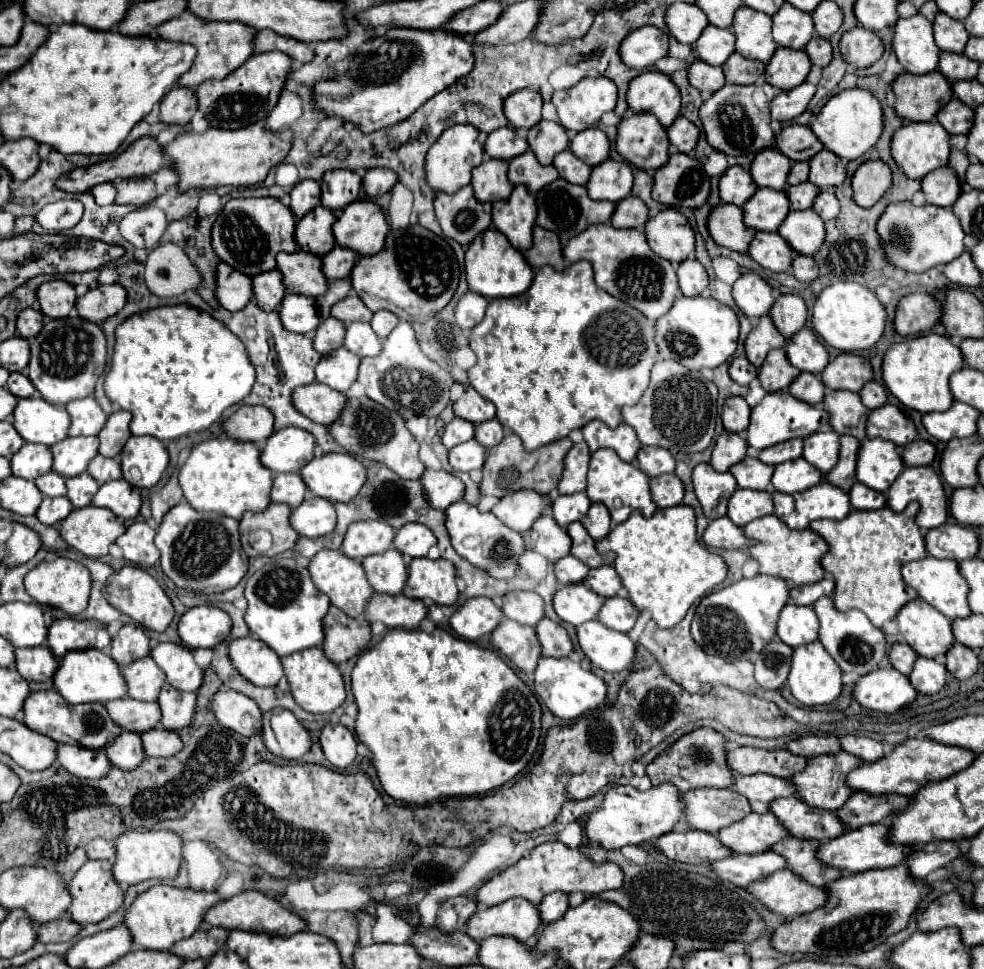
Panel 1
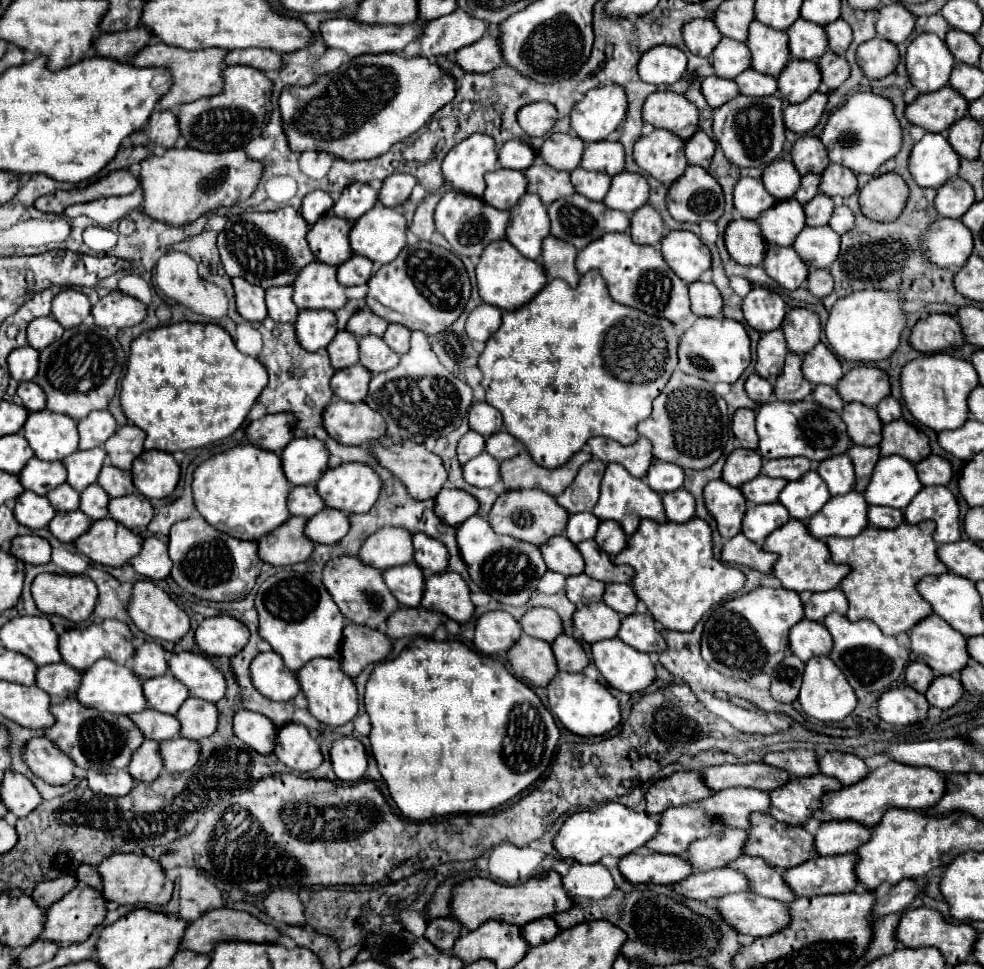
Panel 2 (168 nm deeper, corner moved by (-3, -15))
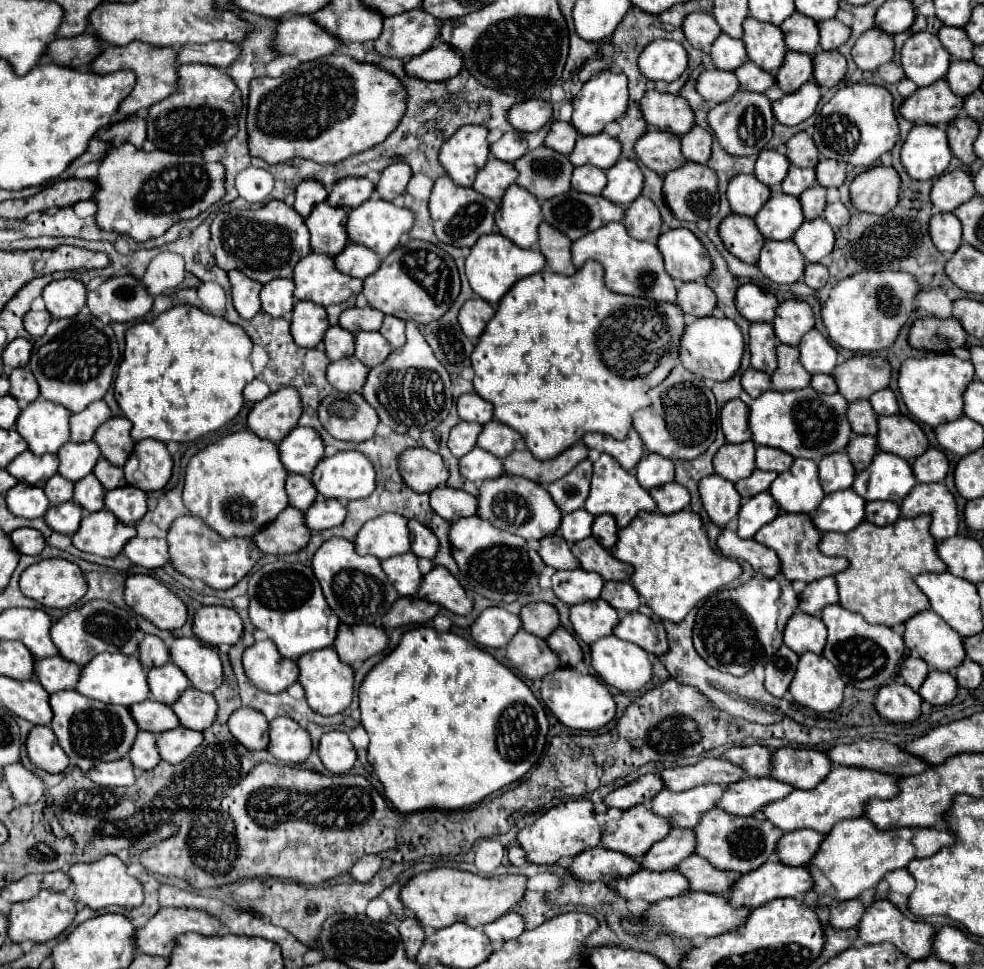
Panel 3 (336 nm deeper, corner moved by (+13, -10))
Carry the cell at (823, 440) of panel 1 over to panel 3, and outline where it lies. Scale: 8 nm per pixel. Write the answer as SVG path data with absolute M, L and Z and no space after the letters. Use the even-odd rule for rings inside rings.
M844 451L836 453L836 455L826 455L818 463L818 467L820 467L820 483L826 493L850 489L856 479L852 461Z

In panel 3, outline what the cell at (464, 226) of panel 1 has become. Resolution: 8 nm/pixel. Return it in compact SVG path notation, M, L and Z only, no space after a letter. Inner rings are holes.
M442 175L434 181L434 189L430 195L430 215L434 221L434 233L442 243L460 247L460 249L470 249L478 237L492 233L492 213L496 213L498 205L492 199L486 199L472 187L460 187L452 183L448 175Z

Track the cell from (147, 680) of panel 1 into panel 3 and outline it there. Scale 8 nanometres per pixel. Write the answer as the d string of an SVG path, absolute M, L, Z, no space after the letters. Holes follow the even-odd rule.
M172 661L162 667L152 667L148 671L148 683L152 699L166 705L176 703L176 699L190 687L188 677Z

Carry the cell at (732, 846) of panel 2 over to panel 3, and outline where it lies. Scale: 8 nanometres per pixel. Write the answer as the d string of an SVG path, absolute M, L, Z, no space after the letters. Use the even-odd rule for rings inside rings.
M672 829L664 839L656 841L638 861L646 871L668 871L678 865L682 859L694 853L696 839L692 829Z

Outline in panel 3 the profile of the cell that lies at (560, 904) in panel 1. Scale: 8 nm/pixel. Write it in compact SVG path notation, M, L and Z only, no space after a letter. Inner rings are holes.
M508 911L508 915L502 915L500 919L484 925L484 933L488 935L492 945L496 947L502 941L508 941L508 939L522 935L524 933L524 919L518 913Z

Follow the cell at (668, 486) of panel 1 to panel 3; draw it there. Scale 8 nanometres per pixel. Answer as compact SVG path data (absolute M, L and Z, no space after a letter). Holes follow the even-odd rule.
M676 481L650 489L650 495L654 497L654 501L658 505L658 511L662 511L662 513L676 513L680 509L686 509L688 503L690 503L688 489L682 487L680 483L676 483Z

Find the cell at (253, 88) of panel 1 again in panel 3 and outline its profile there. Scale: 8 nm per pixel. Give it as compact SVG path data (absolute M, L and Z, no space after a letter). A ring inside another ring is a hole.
M194 63L180 65L178 89L148 109L146 139L152 141L156 149L172 151L176 155L188 155L202 151L204 147L226 143L236 133L236 105L232 99L234 93L234 81L216 67Z

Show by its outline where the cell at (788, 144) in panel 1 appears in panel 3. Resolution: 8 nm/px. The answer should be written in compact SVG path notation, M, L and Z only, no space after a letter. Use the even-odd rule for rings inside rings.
M796 133L786 143L786 157L796 167L816 167L818 163L818 149L808 133Z

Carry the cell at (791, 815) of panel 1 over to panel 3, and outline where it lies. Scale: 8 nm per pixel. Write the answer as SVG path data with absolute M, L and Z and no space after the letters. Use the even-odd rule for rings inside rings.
M720 809L706 811L700 817L700 823L694 827L696 831L696 855L708 859L712 867L720 867L720 871L728 871L732 875L742 875L758 869L768 857L776 851L776 843L782 837L782 831L776 829L770 821L758 817L736 817L728 815Z

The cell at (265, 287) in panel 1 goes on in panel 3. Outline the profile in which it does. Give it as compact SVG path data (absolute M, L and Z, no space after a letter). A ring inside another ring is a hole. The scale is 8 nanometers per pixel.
M272 279L262 287L260 301L262 311L266 311L272 317L290 317L294 307L294 283L290 279Z

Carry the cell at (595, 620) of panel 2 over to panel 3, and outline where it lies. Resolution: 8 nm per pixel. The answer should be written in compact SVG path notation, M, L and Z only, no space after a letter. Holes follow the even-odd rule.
M594 599L592 603L578 603L576 607L572 607L570 621L576 635L584 643L594 643L596 639L612 635L612 629L620 621L620 615L604 599Z

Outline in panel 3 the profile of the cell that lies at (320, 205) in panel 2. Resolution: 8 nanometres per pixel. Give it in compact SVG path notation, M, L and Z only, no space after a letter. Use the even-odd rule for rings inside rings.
M302 181L298 187L296 187L296 201L294 201L294 209L302 215L302 217L308 217L312 213L312 209L326 201L328 197L328 191L324 189L324 185L320 181Z

